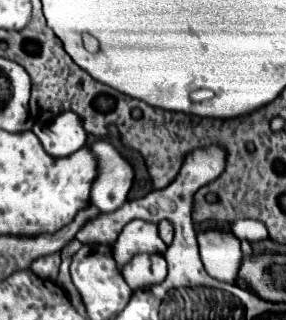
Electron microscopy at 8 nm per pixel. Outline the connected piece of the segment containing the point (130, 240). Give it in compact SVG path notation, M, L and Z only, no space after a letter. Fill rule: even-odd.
M132 220L120 232L114 244L114 258L118 262L118 268L122 268L134 254L140 252L154 252L154 254L166 252L164 242L158 234L158 224L146 220Z

